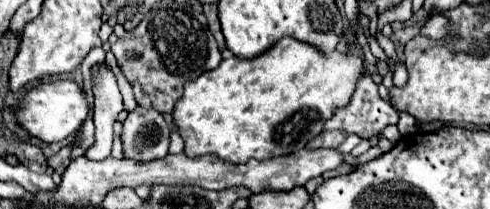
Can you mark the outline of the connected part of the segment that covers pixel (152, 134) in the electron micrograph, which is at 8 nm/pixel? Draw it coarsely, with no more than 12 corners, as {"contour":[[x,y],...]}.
{"contour":[[137,107],[121,131],[123,157],[163,159],[171,127],[161,113]]}

